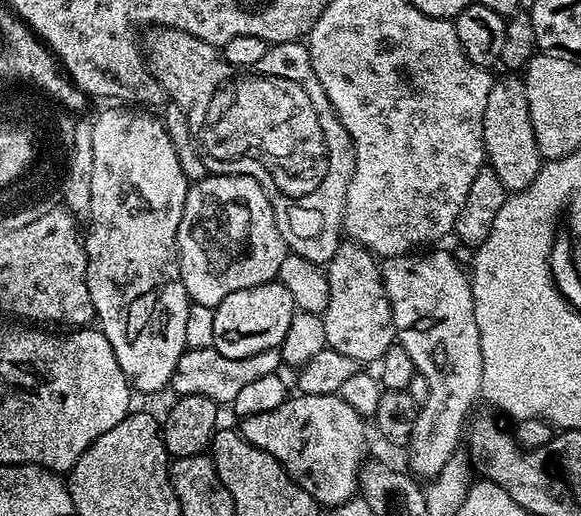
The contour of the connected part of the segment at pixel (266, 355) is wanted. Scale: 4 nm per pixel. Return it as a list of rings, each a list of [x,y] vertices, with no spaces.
[[[206,348],[206,350],[186,349],[183,356],[179,356],[179,364],[175,364],[175,372],[173,373],[173,381],[171,390],[174,390],[174,395],[182,394],[202,394],[218,404],[232,404],[235,396],[239,396],[239,391],[246,384],[259,380],[263,376],[271,376],[278,373],[282,369],[281,351],[264,350],[263,352],[255,352],[255,356],[243,356],[242,358],[232,358],[231,356],[223,356],[218,350]]]

